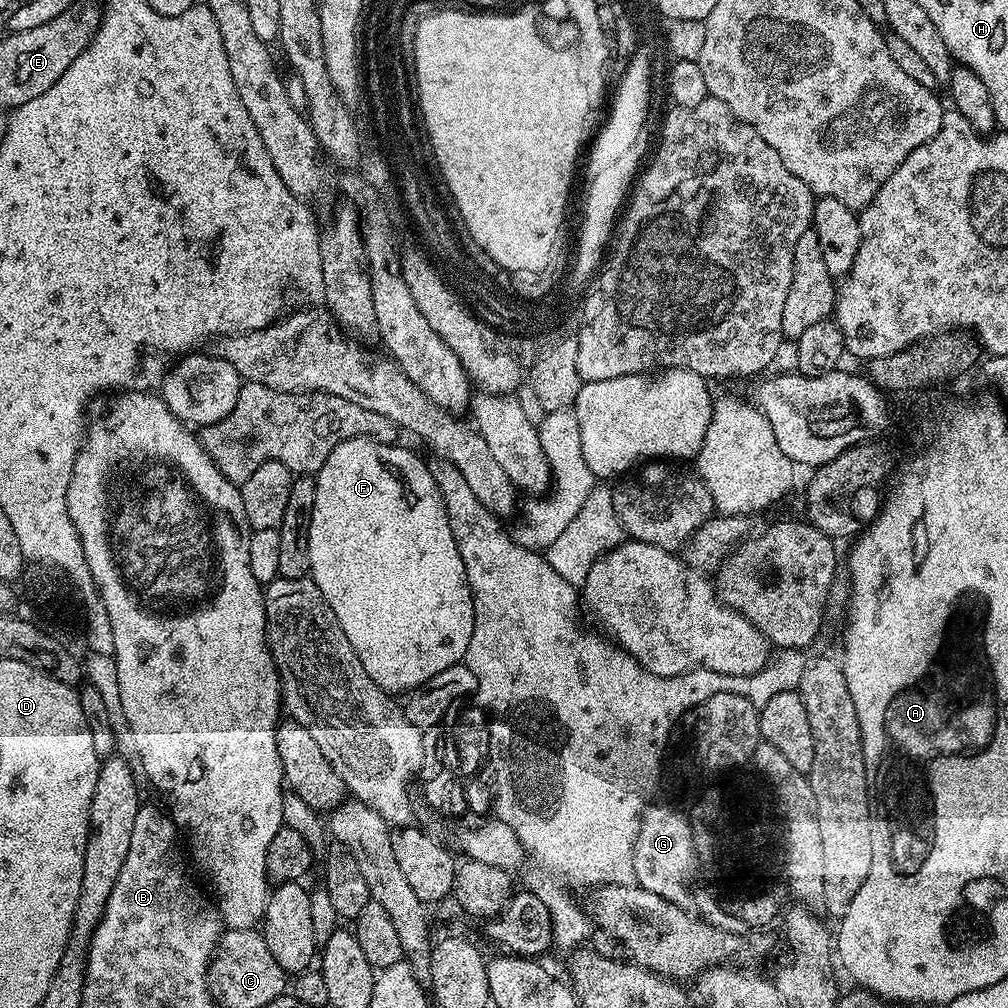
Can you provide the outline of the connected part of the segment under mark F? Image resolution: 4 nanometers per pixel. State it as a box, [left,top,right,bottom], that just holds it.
[310,436,474,694]

